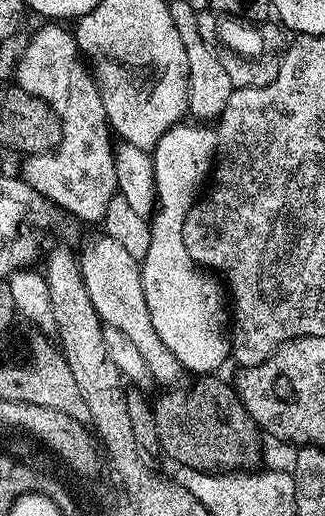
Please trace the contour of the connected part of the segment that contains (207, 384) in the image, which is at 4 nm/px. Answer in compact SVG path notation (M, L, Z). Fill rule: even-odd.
M205 373L190 387L173 385L152 400L157 442L169 459L190 471L248 471L261 459L263 432L247 413L236 386L216 374Z

